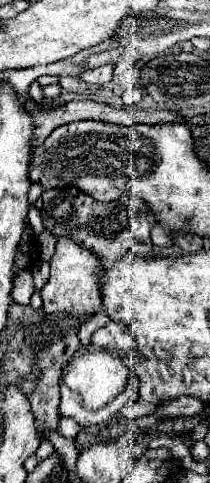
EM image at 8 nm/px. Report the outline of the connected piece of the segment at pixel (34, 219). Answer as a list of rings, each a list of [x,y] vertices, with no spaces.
[[[30,208],[28,212],[28,222],[33,228],[36,237],[39,237],[44,230],[41,218],[41,211],[37,208]]]

